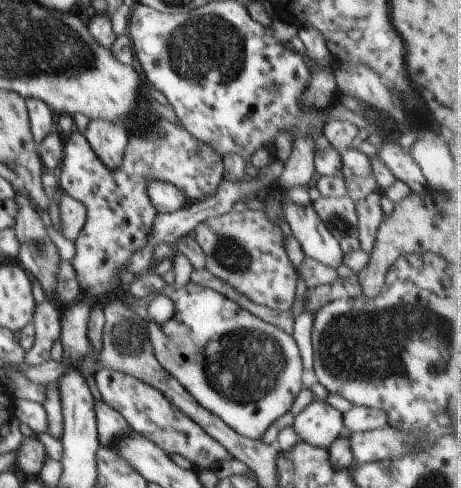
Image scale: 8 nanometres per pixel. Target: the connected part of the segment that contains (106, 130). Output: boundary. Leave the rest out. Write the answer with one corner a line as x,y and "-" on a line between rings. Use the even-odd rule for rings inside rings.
90,120
85,140
109,170
117,170
121,166
125,148
129,142
129,130
123,122
107,122
107,120

